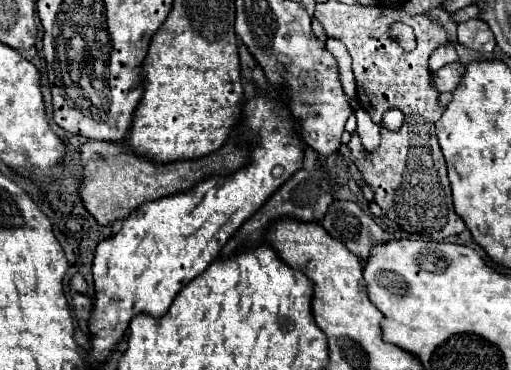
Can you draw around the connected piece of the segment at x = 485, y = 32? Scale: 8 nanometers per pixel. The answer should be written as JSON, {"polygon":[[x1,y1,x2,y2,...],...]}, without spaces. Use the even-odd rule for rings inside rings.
{"polygon":[[463,22,459,24,459,44,477,50,483,54,491,54,495,50,495,36,483,22]]}

